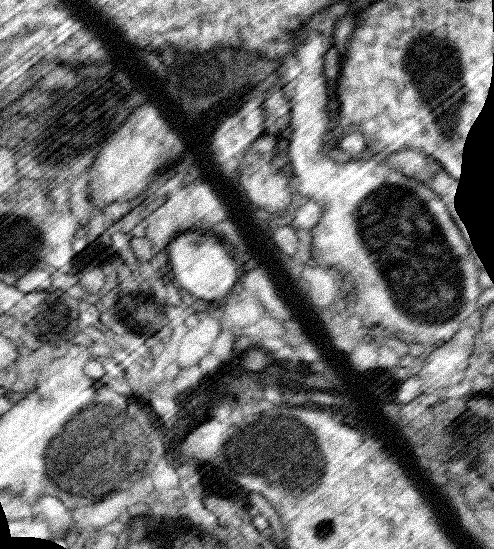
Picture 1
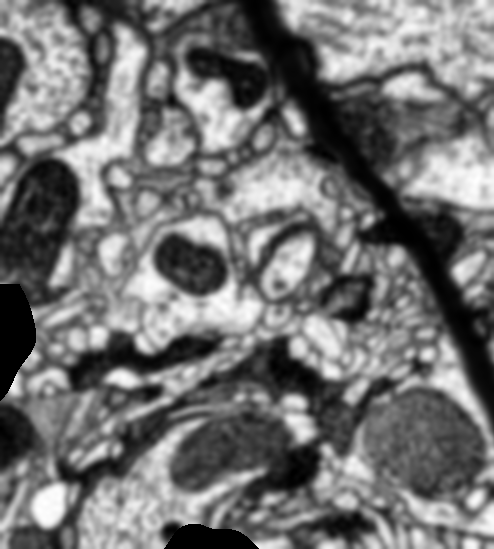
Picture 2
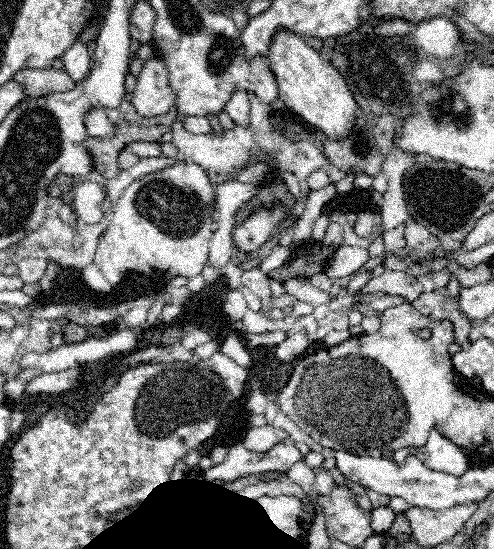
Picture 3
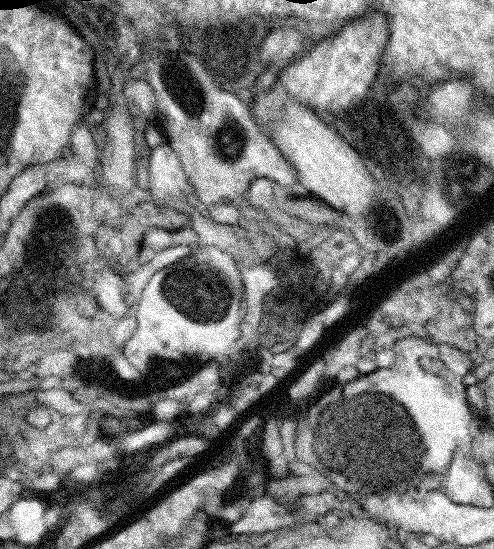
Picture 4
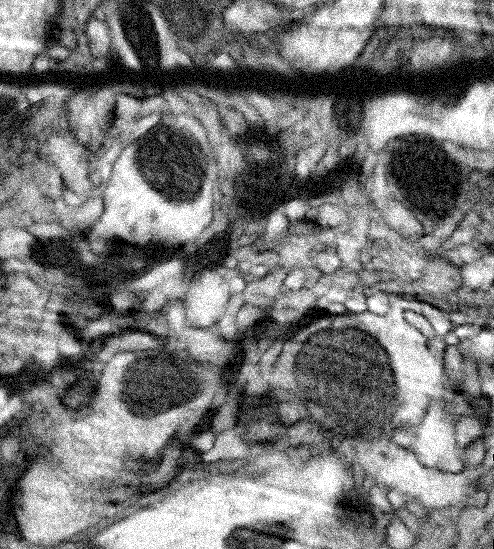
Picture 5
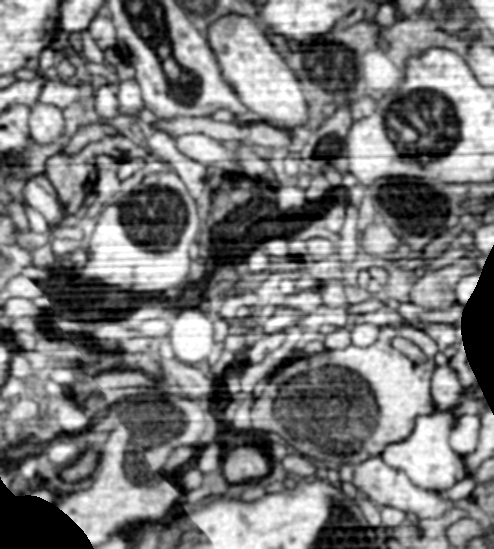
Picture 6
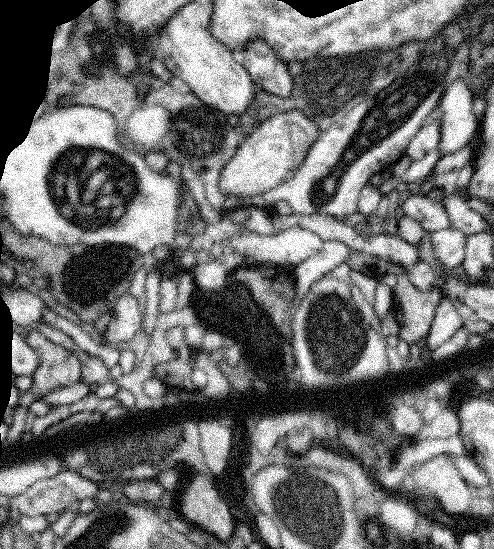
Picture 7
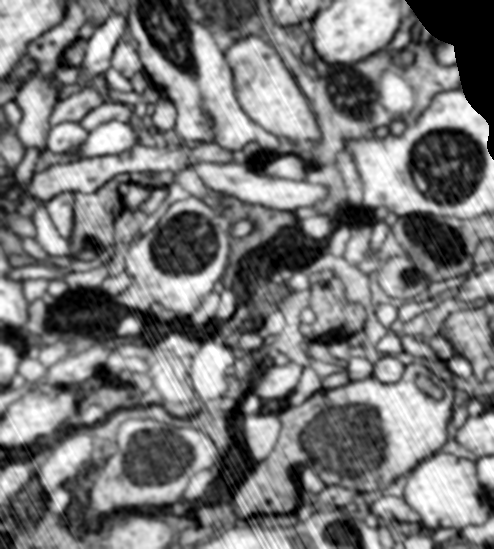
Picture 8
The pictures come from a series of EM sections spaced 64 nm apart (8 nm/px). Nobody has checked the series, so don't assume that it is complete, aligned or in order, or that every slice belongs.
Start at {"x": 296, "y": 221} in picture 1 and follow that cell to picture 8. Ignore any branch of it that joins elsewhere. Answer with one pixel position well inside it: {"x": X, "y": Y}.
{"x": 64, "y": 136}

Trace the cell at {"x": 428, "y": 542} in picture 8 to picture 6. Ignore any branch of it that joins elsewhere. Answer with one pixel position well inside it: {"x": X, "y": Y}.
{"x": 391, "y": 517}

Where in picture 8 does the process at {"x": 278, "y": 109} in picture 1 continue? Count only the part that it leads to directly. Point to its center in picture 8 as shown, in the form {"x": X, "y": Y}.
{"x": 126, "y": 59}

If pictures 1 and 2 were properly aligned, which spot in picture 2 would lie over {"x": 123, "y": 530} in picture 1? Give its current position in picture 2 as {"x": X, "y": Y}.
{"x": 398, "y": 524}

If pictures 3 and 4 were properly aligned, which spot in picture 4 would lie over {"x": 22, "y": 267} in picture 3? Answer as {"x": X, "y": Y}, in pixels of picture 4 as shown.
{"x": 53, "y": 366}

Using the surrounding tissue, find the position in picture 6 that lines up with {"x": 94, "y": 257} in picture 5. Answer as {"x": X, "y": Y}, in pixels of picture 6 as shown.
{"x": 80, "y": 300}

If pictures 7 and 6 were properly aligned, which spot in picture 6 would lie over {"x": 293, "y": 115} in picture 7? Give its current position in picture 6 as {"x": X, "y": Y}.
{"x": 229, "y": 12}

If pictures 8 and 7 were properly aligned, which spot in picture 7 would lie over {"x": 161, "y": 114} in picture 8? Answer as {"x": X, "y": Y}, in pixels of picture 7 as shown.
{"x": 371, "y": 192}

